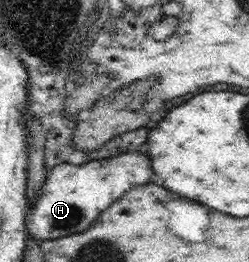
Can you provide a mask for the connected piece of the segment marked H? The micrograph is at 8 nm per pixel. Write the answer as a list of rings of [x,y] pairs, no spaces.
[[[133,151],[109,156],[102,160],[90,160],[81,165],[65,162],[51,169],[38,198],[30,205],[25,223],[28,235],[37,242],[59,239],[65,235],[81,233],[105,211],[113,201],[123,197],[131,187],[149,183],[153,175],[151,161],[147,155]]]

